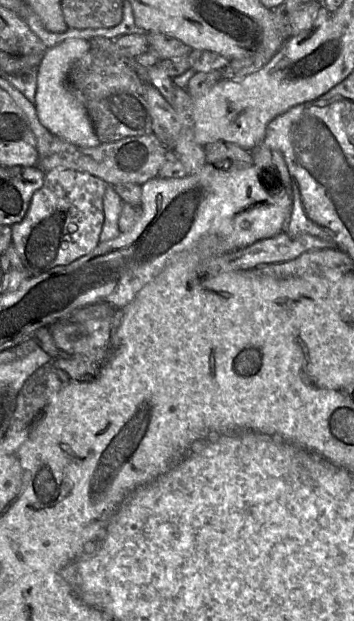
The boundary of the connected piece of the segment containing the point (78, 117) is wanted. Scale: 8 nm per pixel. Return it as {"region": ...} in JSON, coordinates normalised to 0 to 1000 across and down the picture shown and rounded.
{"region":[[[195,61],[133,77],[102,110],[105,145],[96,169],[113,198],[153,219],[229,237],[268,237],[280,227],[229,148],[195,130],[206,101],[257,79],[251,64]]]}

